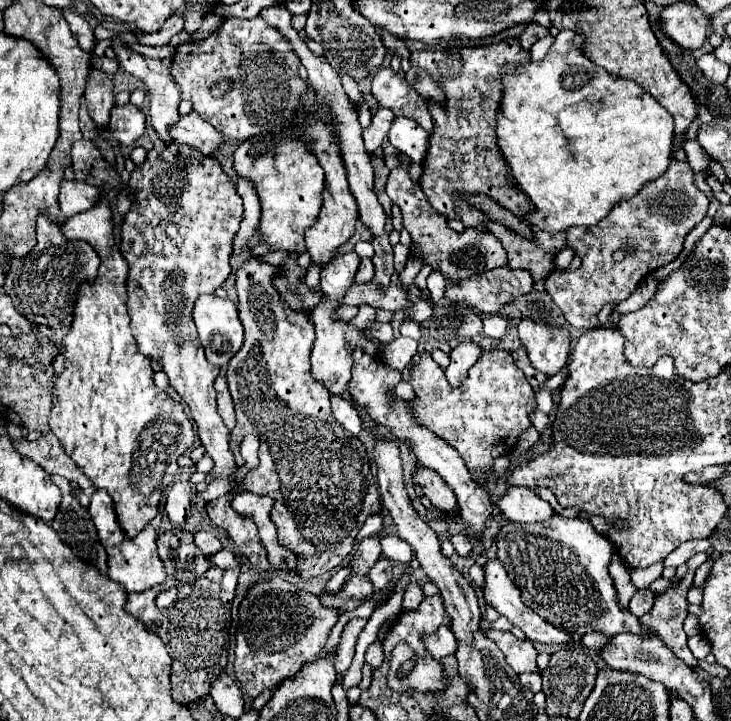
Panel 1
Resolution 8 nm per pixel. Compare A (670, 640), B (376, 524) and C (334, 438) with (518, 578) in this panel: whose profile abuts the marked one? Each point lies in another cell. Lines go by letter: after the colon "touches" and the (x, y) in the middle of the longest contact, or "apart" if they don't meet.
A: touches (642, 626)
B: apart
C: apart

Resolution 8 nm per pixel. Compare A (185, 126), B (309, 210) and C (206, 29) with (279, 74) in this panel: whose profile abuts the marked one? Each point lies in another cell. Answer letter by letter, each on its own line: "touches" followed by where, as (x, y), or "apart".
A: touches (210, 124)
B: touches (262, 135)
C: touches (212, 33)

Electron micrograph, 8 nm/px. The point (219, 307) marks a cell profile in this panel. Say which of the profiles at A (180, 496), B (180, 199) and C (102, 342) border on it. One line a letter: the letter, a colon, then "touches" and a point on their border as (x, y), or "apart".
A: apart
B: touches (197, 330)
C: apart

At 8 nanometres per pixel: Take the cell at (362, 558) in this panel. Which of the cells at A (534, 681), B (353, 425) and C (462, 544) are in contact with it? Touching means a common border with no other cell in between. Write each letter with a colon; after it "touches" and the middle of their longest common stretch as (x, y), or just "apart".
A: apart
B: apart
C: apart

